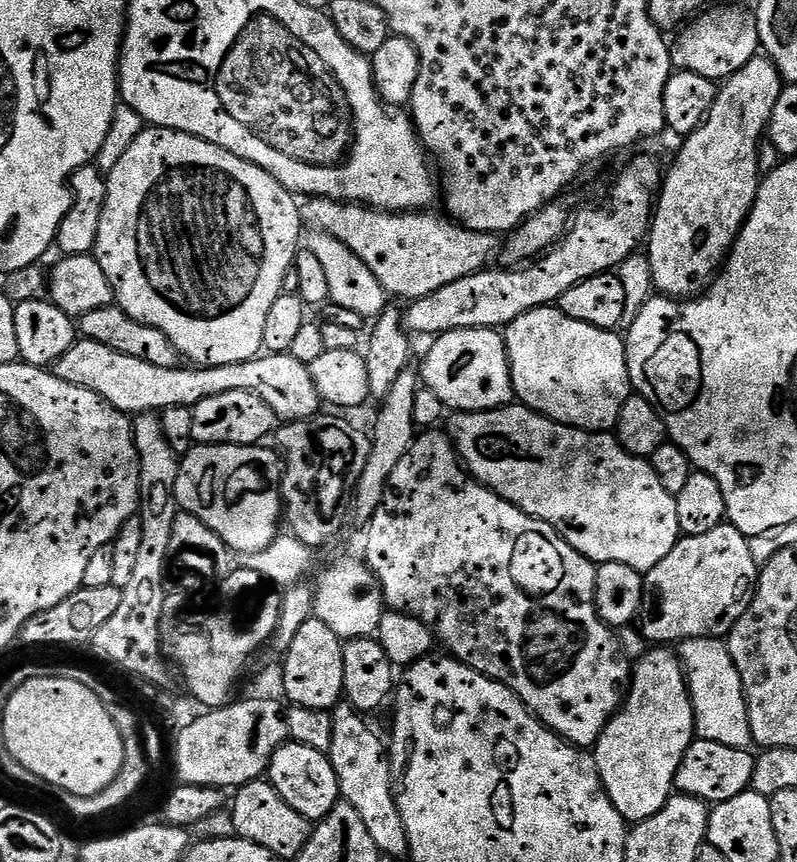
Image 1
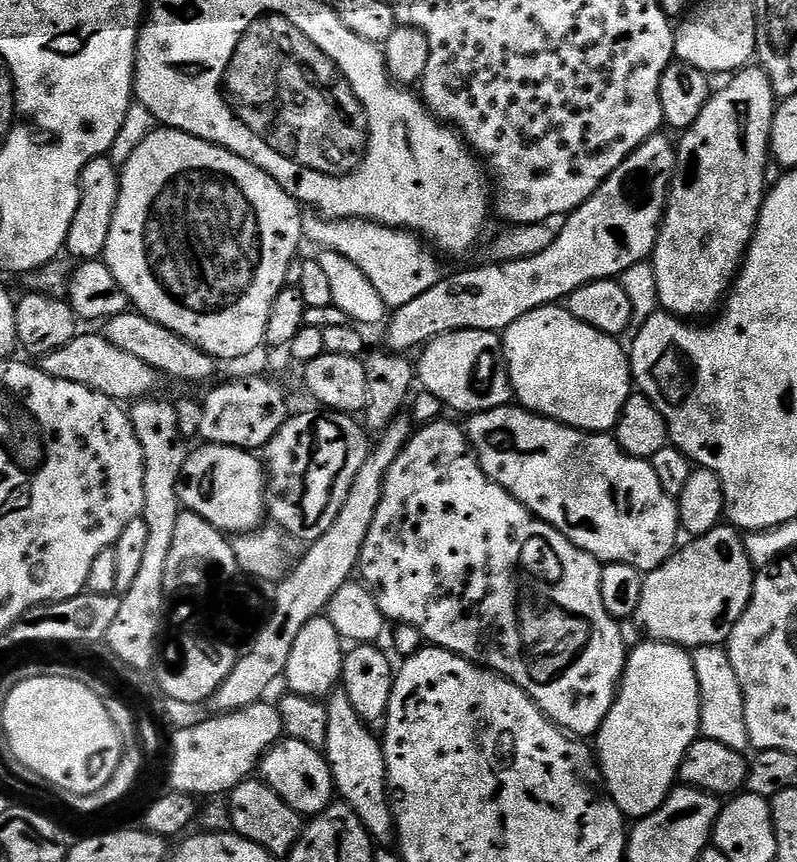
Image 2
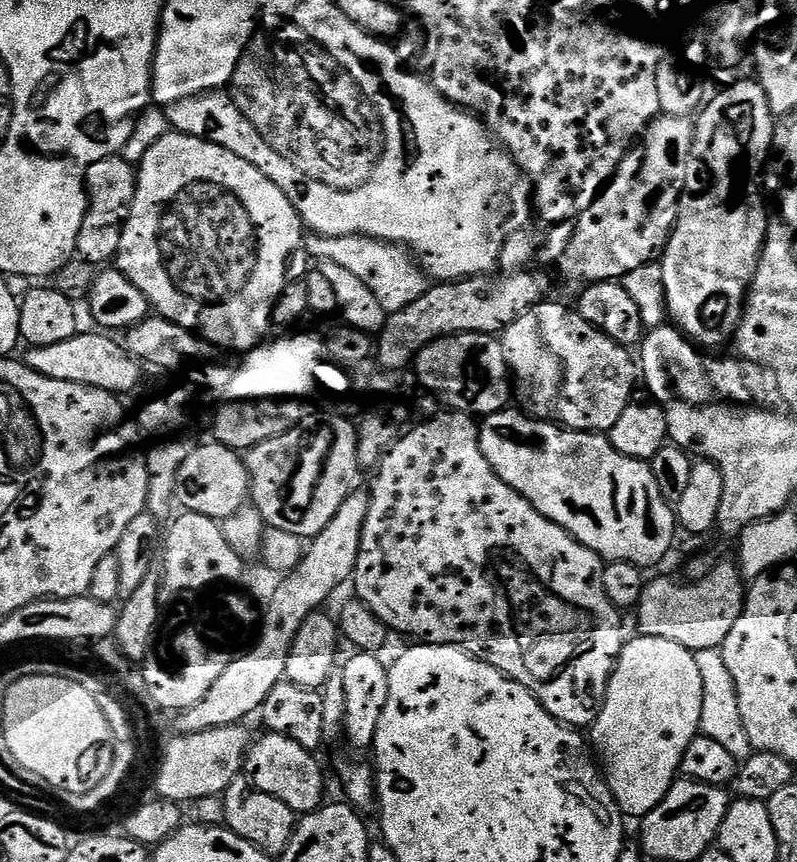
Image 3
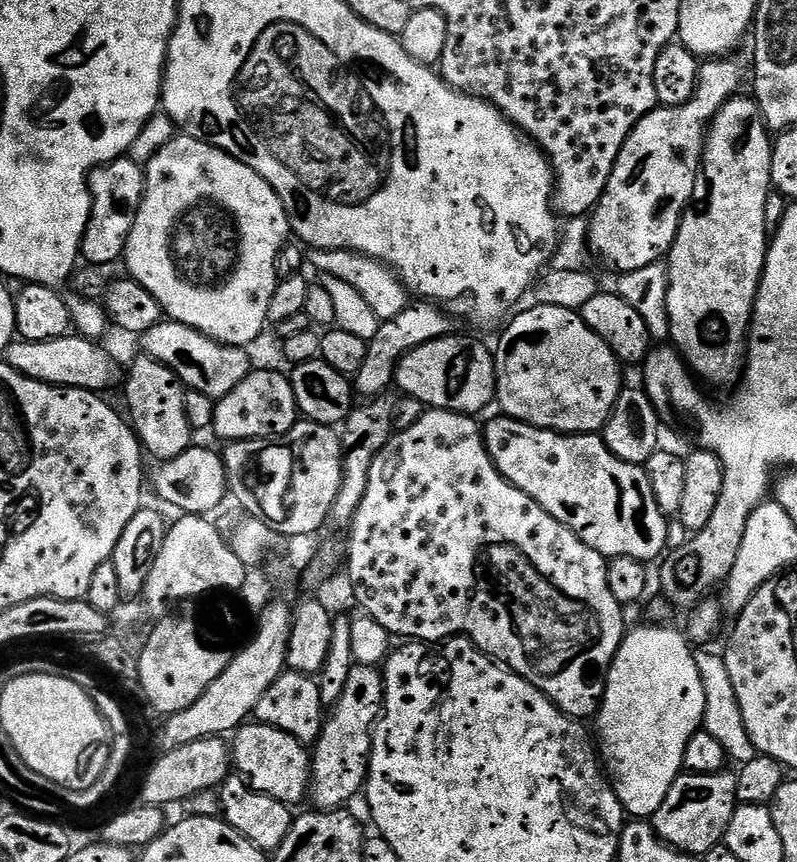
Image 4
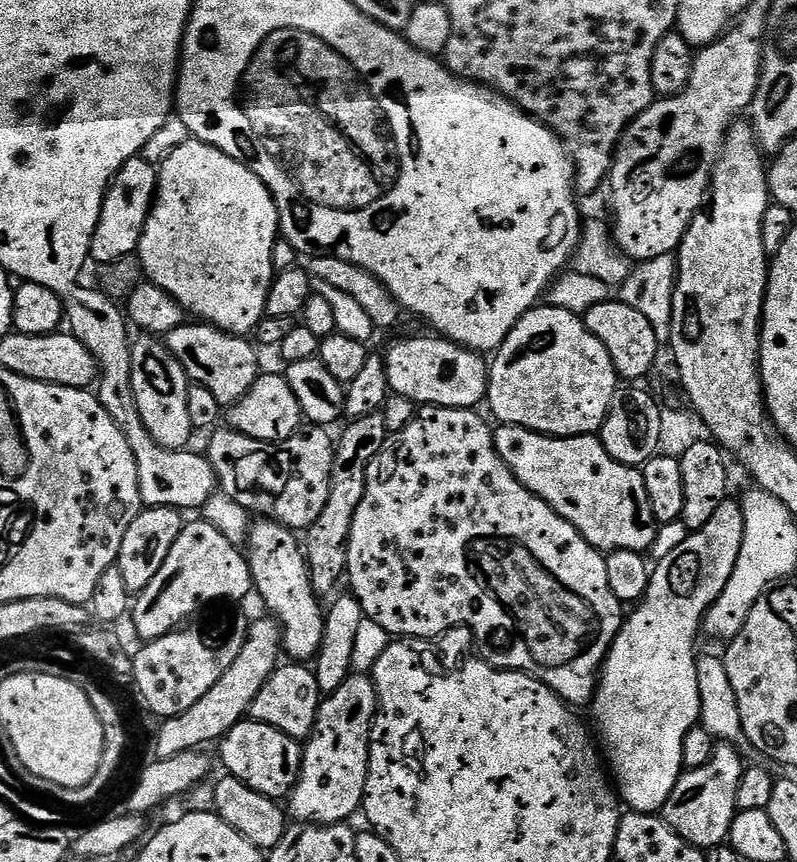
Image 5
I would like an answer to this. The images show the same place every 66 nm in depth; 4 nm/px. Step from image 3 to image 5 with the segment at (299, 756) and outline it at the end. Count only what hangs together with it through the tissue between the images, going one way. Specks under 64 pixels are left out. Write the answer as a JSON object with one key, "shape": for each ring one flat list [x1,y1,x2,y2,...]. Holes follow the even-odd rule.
{"shape":[[245,718,224,735,219,748,223,771,227,775,238,778,238,782,250,786,250,790,258,790,258,794,266,794,274,801,283,801,283,796,284,799,291,797,292,787,300,781,300,763,304,761,301,741,282,734,282,730,274,730,274,726]]}

